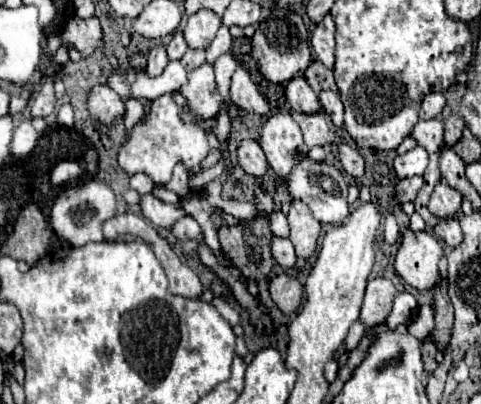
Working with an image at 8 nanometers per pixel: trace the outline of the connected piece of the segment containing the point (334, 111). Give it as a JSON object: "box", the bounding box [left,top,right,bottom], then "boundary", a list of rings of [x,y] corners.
{"box":[318,90,344,126],"boundary":[[[320,90],[318,100],[320,100],[324,112],[332,118],[332,122],[336,126],[342,126],[344,124],[344,108],[342,108],[340,96],[336,92],[332,92],[332,90]]]}

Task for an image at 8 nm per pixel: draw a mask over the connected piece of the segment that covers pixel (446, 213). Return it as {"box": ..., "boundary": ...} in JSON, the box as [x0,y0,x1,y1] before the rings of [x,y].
{"box":[428,178,462,218],"boundary":[[[442,178],[428,200],[428,210],[438,218],[450,218],[456,212],[460,212],[460,202],[462,194],[448,186],[448,182]]]}

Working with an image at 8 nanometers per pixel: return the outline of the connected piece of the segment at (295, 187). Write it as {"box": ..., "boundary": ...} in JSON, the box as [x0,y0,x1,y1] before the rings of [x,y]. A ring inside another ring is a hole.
{"box":[284,154,350,224],"boundary":[[[298,154],[298,162],[294,164],[294,170],[290,172],[290,176],[286,176],[284,184],[288,188],[288,196],[292,200],[306,202],[314,218],[320,220],[322,224],[342,224],[350,214],[348,202],[346,202],[348,184],[344,176],[340,174],[340,170],[336,170],[334,166],[326,162],[316,162],[306,154]]]}

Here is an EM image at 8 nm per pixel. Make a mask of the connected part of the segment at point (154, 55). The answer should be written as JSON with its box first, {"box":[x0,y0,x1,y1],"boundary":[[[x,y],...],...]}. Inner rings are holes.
{"box":[146,44,168,78],"boundary":[[[156,44],[150,52],[148,52],[148,66],[146,66],[146,74],[150,78],[156,78],[162,74],[162,70],[166,68],[168,58],[166,58],[166,48],[162,44]]]}

